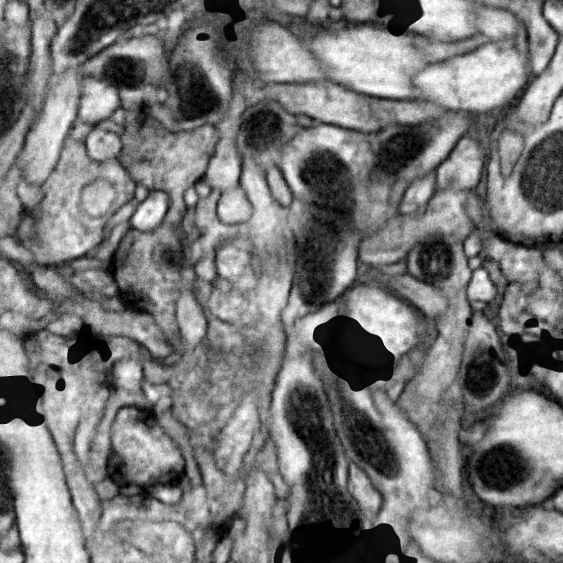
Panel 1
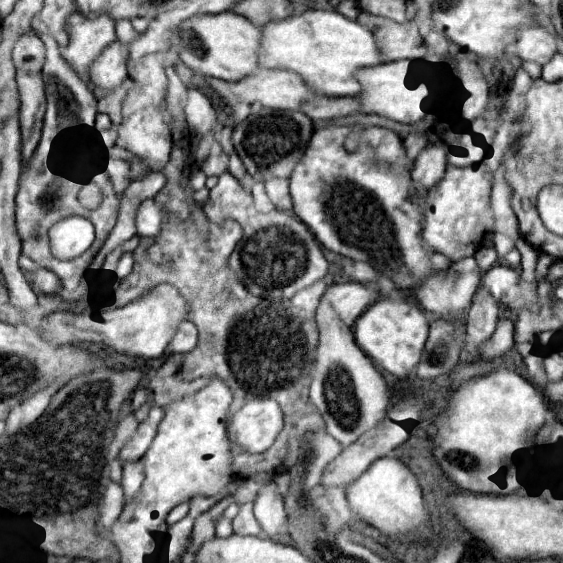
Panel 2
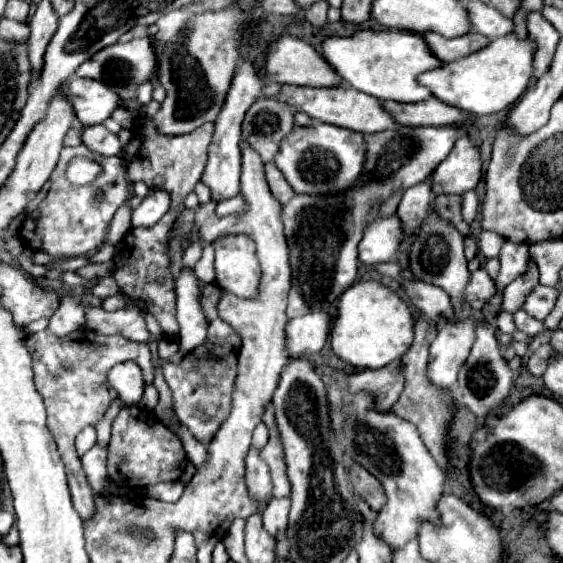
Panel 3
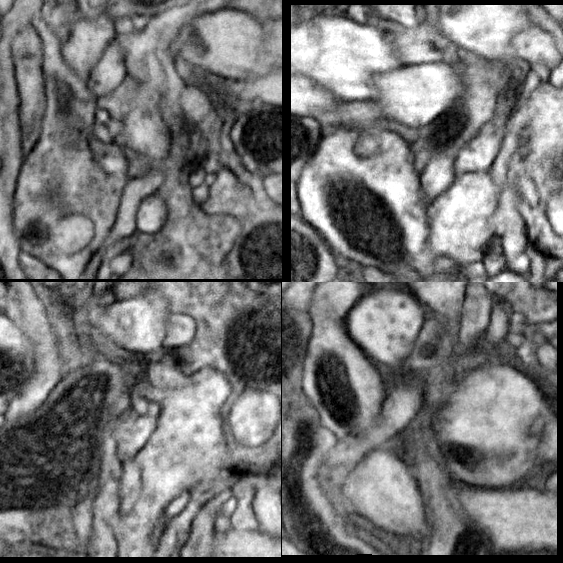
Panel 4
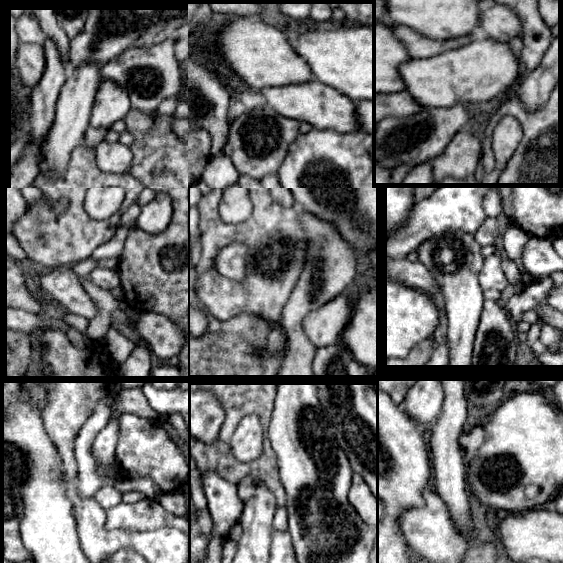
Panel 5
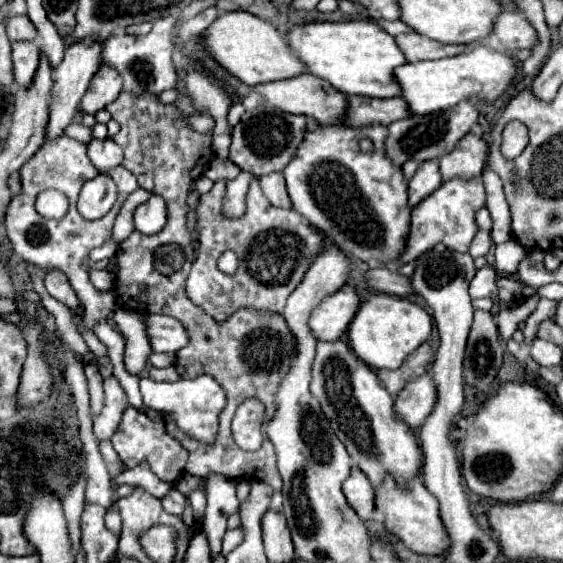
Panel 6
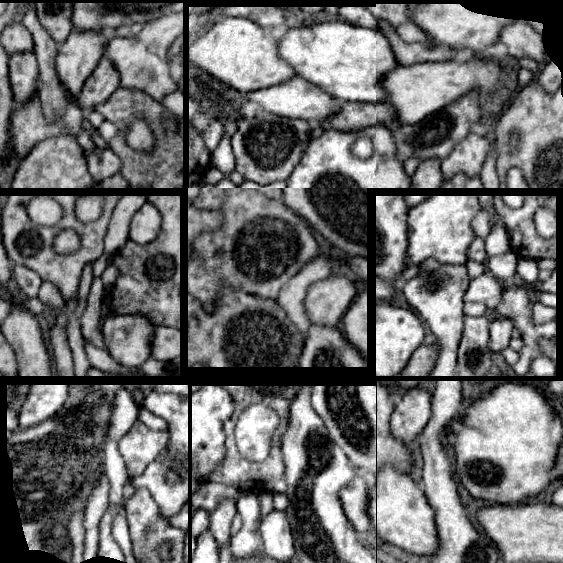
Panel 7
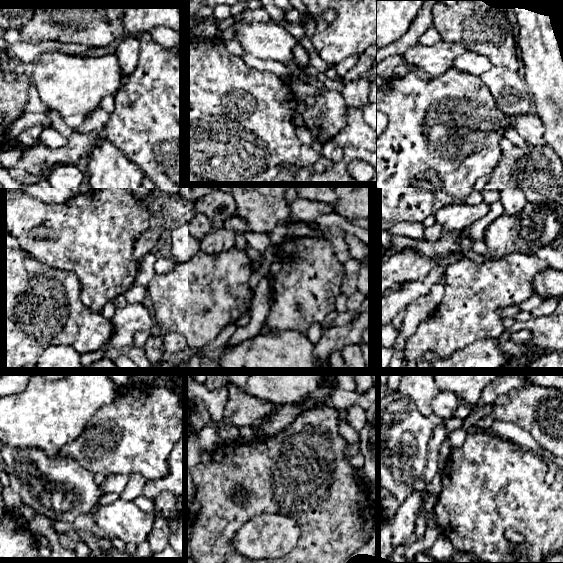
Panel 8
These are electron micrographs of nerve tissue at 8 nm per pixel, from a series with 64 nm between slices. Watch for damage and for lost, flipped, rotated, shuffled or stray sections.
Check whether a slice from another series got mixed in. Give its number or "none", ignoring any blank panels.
8

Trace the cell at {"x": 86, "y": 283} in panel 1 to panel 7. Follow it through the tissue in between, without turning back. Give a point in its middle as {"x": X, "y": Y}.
{"x": 90, "y": 321}

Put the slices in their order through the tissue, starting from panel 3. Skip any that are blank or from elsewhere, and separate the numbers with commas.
3, 1, 5, 6, 7, 4, 2

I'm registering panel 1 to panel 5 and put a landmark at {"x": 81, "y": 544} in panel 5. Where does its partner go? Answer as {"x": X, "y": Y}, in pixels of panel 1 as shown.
{"x": 78, "y": 537}

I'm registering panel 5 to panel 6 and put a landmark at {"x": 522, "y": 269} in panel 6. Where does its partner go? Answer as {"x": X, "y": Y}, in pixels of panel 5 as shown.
{"x": 533, "y": 258}

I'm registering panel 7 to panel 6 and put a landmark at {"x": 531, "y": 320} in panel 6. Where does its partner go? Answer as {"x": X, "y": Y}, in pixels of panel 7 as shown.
{"x": 524, "y": 328}

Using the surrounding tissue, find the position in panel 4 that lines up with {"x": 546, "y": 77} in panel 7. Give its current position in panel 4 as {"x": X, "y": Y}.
{"x": 555, "y": 79}

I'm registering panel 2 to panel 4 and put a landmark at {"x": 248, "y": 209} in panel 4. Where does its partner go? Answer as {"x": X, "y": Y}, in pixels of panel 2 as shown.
{"x": 248, "y": 212}

